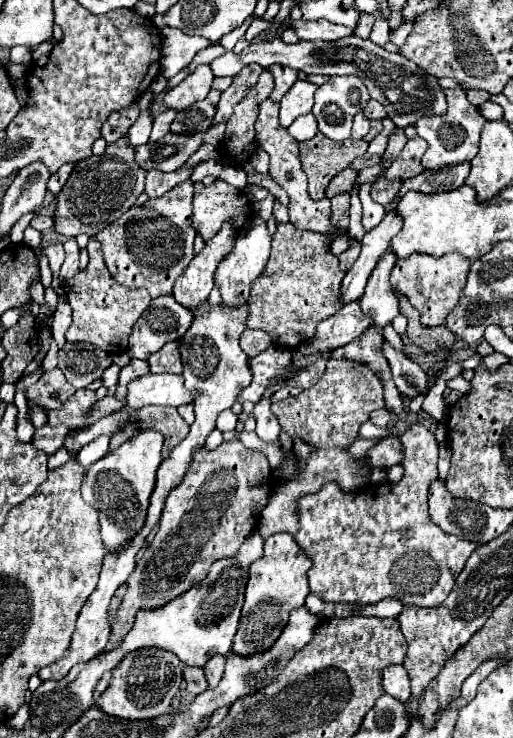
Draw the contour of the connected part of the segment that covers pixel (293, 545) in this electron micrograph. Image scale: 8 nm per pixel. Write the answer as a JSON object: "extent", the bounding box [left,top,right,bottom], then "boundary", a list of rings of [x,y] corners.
{"extent":[232,532,312,656],"boundary":[[[278,532],[268,536],[268,540],[264,540],[262,558],[252,562],[248,570],[246,600],[232,646],[234,654],[248,656],[272,646],[272,642],[280,636],[280,630],[286,626],[290,610],[300,608],[310,592],[306,578],[310,566],[312,566],[312,558],[306,554],[306,550],[298,546],[292,534]]]}

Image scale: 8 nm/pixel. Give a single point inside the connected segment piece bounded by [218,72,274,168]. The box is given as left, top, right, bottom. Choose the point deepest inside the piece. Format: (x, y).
(238, 144)

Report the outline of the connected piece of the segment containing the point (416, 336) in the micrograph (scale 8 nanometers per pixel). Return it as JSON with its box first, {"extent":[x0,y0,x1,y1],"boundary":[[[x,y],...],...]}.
{"extent":[394,290,452,354],"boundary":[[[394,290],[394,294],[396,294],[398,302],[400,302],[400,314],[404,314],[408,318],[408,332],[406,332],[406,336],[418,348],[422,348],[424,352],[436,354],[442,348],[450,348],[452,346],[452,332],[448,328],[444,328],[444,326],[424,328],[420,324],[420,312],[416,312],[416,308],[410,306],[408,298],[402,292],[396,292],[396,290]]]}

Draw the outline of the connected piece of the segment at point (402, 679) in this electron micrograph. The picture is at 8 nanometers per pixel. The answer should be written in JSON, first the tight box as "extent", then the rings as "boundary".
{"extent":[382,666,410,702],"boundary":[[[388,666],[384,668],[384,676],[382,676],[382,686],[384,692],[394,696],[400,702],[408,702],[410,698],[410,680],[408,680],[408,672],[404,670],[404,666]]]}

